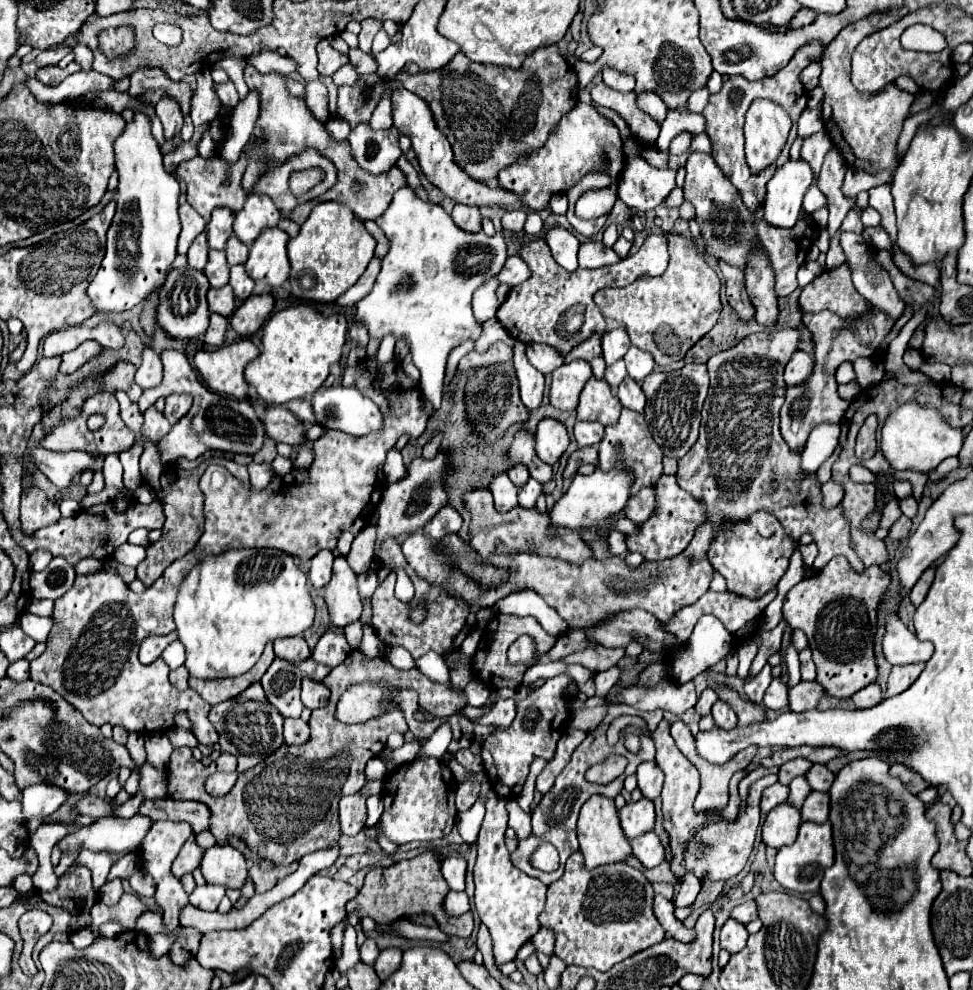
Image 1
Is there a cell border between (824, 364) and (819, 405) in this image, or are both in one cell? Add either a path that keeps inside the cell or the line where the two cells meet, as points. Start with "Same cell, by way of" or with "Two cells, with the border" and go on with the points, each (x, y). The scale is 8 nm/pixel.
Same cell, by way of (819, 384)

